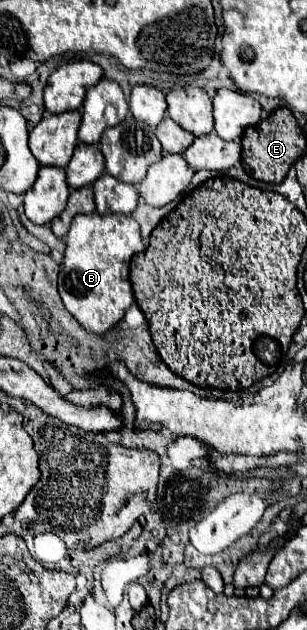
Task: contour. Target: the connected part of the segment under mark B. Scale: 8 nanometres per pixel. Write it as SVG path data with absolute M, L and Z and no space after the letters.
M76 215L66 235L66 251L58 275L58 291L64 307L88 331L104 335L122 321L128 307L134 303L132 285L128 279L130 259L144 251L138 223L128 215Z

